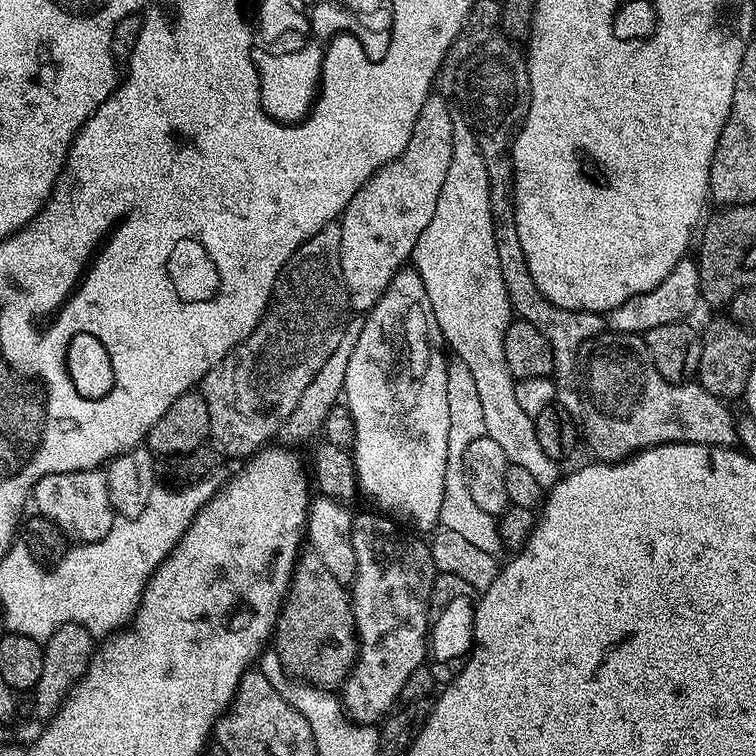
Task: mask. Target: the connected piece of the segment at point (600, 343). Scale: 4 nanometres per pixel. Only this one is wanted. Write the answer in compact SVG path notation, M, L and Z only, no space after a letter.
M606 330L603 335L588 341L582 349L582 395L578 424L582 429L583 443L585 440L595 454L593 457L601 463L626 460L644 448L659 444L735 445L736 422L727 406L723 399L708 393L700 383L666 382L650 358L643 335Z

